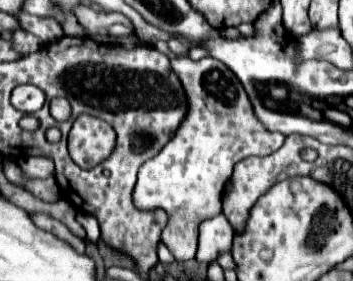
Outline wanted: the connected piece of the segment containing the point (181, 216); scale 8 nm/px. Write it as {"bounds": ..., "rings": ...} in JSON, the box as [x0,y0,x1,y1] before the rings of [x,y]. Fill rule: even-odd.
{"bounds":[135,58,285,260],"rings":[[[171,58],[171,66],[185,90],[185,96],[189,98],[189,110],[185,114],[185,122],[181,122],[181,128],[177,128],[177,134],[173,134],[169,144],[165,144],[157,156],[141,166],[135,186],[135,200],[141,210],[163,208],[169,214],[169,222],[161,232],[161,242],[177,260],[191,260],[195,258],[198,248],[198,225],[205,218],[221,214],[221,198],[233,166],[249,156],[273,154],[281,148],[285,136],[265,130],[261,120],[253,114],[245,88],[223,62],[217,62],[215,58],[201,58],[199,62],[193,62],[191,58]]]}

